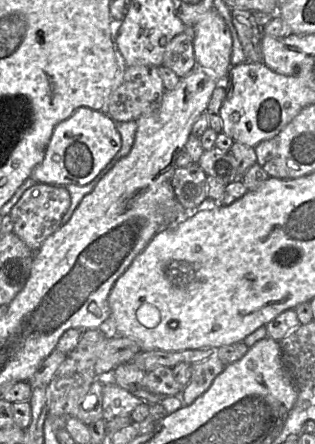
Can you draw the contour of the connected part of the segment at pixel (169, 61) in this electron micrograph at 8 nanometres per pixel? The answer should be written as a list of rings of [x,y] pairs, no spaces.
[[[186,26],[185,31],[176,35],[166,46],[162,65],[170,68],[180,78],[186,76],[196,64],[191,42],[193,28]]]

